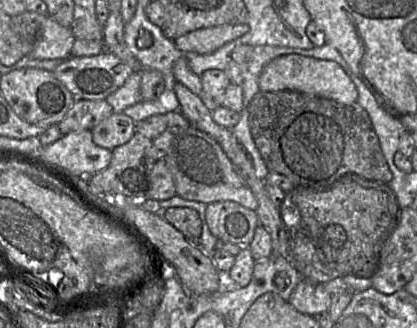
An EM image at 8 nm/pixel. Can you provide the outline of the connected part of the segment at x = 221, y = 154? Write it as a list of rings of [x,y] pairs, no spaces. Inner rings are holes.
[[[190,126],[174,136],[165,159],[172,173],[177,196],[206,204],[233,201],[247,209],[257,210],[258,201],[253,192],[237,173],[219,143],[208,134]]]

